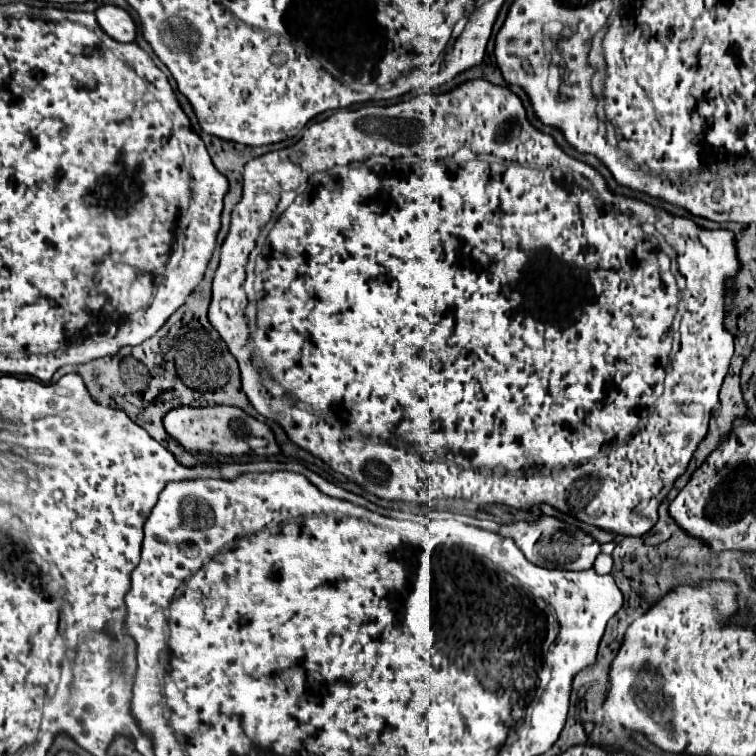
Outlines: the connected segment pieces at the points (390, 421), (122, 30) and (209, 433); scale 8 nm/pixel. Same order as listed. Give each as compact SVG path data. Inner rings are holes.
M483 79L467 81L467 83L459 85L457 89L449 91L449 93L441 93L441 95L421 93L421 95L409 99L409 101L401 101L401 103L395 103L395 105L389 105L389 107L365 105L365 107L355 109L355 111L351 111L351 109L339 109L339 111L337 111L335 115L331 115L329 119L325 119L325 121L321 121L321 123L313 123L311 127L307 127L305 135L303 135L293 147L284 148L281 149L281 151L271 151L269 152L269 155L263 155L263 157L257 157L257 159L249 161L249 165L245 165L245 171L243 171L243 179L245 179L245 185L243 185L243 199L240 199L239 203L237 203L231 213L229 235L227 235L223 247L221 247L219 269L215 271L215 277L213 277L213 299L211 299L211 305L209 305L209 321L211 321L211 325L219 331L219 335L223 337L223 341L227 343L227 347L229 347L229 351L235 355L235 359L239 361L241 381L243 381L243 391L245 391L245 395L251 399L253 407L255 407L261 415L265 415L265 417L277 421L279 425L283 425L283 429L287 431L287 435L289 435L299 447L303 447L303 449L307 449L309 453L313 453L315 457L323 459L323 461L325 461L327 465L331 465L337 473L343 473L345 477L349 477L349 479L353 479L355 483L359 483L365 491L369 491L369 493L373 493L373 495L377 495L377 497L381 497L381 499L389 499L389 501L411 501L411 503L427 503L427 501L431 501L431 499L459 497L459 499L469 499L469 501L475 501L475 503L503 503L503 505L511 505L511 507L519 507L519 509L529 509L531 505L549 503L549 505L553 505L555 509L559 509L561 513L575 515L577 519L581 519L581 521L585 521L585 523L599 525L599 527L609 529L609 531L615 531L615 533L619 533L619 535L623 535L623 537L627 537L627 535L641 537L641 535L649 533L649 531L653 529L653 525L657 523L657 517L659 517L659 515L657 515L657 509L659 509L661 501L663 501L663 499L667 497L667 493L673 489L675 479L681 477L681 475L685 473L685 469L687 469L687 465L689 465L689 461L691 461L691 457L693 457L697 445L699 445L699 443L705 439L705 435L707 435L709 413L711 413L711 409L713 409L713 407L717 405L717 401L719 401L719 387L721 387L721 381L725 379L730 360L734 353L734 337L731 333L727 333L725 327L723 327L723 295L725 295L725 281L731 279L733 273L737 271L737 251L733 249L733 233L729 233L729 231L725 231L725 229L713 229L713 231L701 229L701 227L697 227L691 219L685 219L685 217L671 217L667 211L663 211L663 209L655 209L655 207L651 207L651 205L647 205L647 203L643 203L643 201L637 201L637 199L633 199L633 203L637 203L637 221L635 221L633 217L625 215L625 213L617 213L615 207L603 203L601 199L595 199L595 197L585 189L587 183L583 185L581 181L577 181L577 177L575 177L577 173L583 173L585 179L593 185L593 189L595 189L595 185L597 185L597 195L599 195L599 197L613 197L613 205L617 205L617 201L627 201L627 199L621 197L621 195L611 195L611 193L605 189L605 183L603 183L605 179L603 179L599 173L595 173L595 169L591 169L589 165L585 165L585 163L581 163L581 161L575 161L575 159L569 157L569 155L565 155L565 153L555 145L555 141L553 141L551 135L545 135L545 133L537 131L537 129L527 121L525 107L523 107L521 99L519 99L515 93L511 93L507 87L497 87L497 85L493 85L493 83L489 83L489 81L483 81ZM461 147L469 147L479 159L473 159L473 161L467 161L467 163L453 163L453 155L455 155ZM373 155L379 157L379 163L381 163L381 165L367 165L367 163L369 163L369 157L373 157ZM397 157L405 157L403 161L409 161L411 157L415 157L415 159L421 159L421 165L419 165L415 171L395 169L395 161L397 161ZM339 165L345 165L347 171L343 171L341 175L331 173L331 175L323 177L321 183L317 185L315 193L299 195L297 201L295 201L283 215L277 217L277 221L275 221L275 229L271 229L269 237L267 237L267 245L263 247L261 255L257 257L255 285L257 285L257 295L259 295L261 299L259 299L259 315L257 315L255 347L263 353L263 361L265 361L265 365L267 365L267 369L269 369L269 375L271 375L277 383L281 383L283 389L289 393L289 395L287 395L287 399L291 401L291 405L289 405L287 399L273 399L271 395L267 395L267 389L263 387L263 377L259 375L259 371L257 371L257 367L255 367L253 349L249 347L251 329L249 329L249 323L247 323L247 317L245 317L245 307L247 307L247 303L249 303L247 297L245 297L245 289L243 289L243 283L245 283L245 265L247 265L249 253L255 249L255 241L257 241L259 231L271 221L271 217L273 217L273 213L275 213L275 207L277 207L277 201L279 201L279 191L297 189L299 185L305 183L305 181L309 181L309 175L313 175L313 173L321 173L321 171L329 171L329 169L339 167ZM639 223L651 223L651 225L655 225L655 229L665 237L667 245L669 245L671 251L675 253L675 259L677 259L677 263L679 263L679 273L681 274L676 274L675 277L671 275L671 271L669 271L669 263L671 263L669 255L663 253L663 251L659 249L657 243L653 245L649 235L643 235L643 229L641 229ZM641 237L647 237L647 241L645 241L643 245L639 245L639 243L641 243ZM677 286L680 291L685 289L685 291L683 291L683 303L685 303L685 311L687 311L687 315L691 315L691 319L685 317L685 319L681 321L679 332L676 331L673 335L673 348L671 352L673 361L671 361L671 365L667 367L667 363L669 363L669 351L671 351L671 333L673 333L673 331L671 331L671 323L673 323L673 317L675 317L675 313L677 313L677 303L679 303L679 299L681 299L681 293L677 291ZM299 401L309 403L311 409L305 407L305 405L297 405ZM335 413L339 413L341 417L345 417L345 423L337 423L337 421L335 421ZM345 427L347 427L349 431L351 431L351 429L357 431L357 433L355 433L355 441L347 439L347 435L345 435L345 433L347 433ZM359 437L363 437L363 439L379 437L379 439L385 439L385 441L381 441L381 443L357 441ZM435 461L441 461L441 463L451 463L451 461L453 461L453 467L433 467Z
M103 5L95 11L95 15L97 15L101 29L109 37L113 37L121 43L133 43L135 41L137 27L135 27L133 17L125 9L115 7L115 5Z
M217 405L217 407L179 407L165 415L163 419L167 433L177 439L185 449L193 453L221 453L229 457L237 455L257 455L257 457L273 457L279 453L279 445L275 441L273 431L247 415L239 407Z

